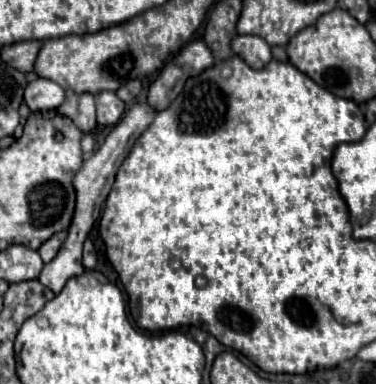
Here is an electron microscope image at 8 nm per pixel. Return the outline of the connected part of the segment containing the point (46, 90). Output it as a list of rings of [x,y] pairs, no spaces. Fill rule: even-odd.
[[[37,77],[27,83],[25,87],[25,103],[33,111],[43,111],[43,109],[57,109],[65,99],[65,91],[61,85],[57,85],[51,79]]]

